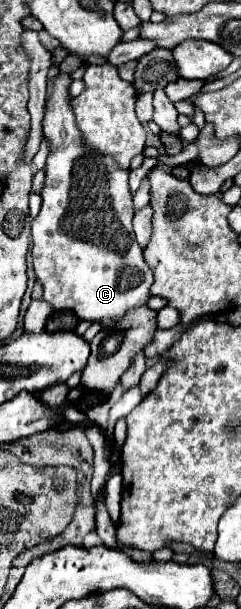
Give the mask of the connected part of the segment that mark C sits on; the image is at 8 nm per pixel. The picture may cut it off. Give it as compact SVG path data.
M57 75L53 95L47 101L43 135L49 143L49 155L45 165L45 181L41 189L41 211L31 223L33 245L33 271L37 281L43 285L45 299L51 303L55 311L73 311L83 321L105 321L105 319L121 319L129 309L137 305L145 305L149 295L149 287L153 281L151 269L143 259L143 249L135 241L135 233L131 227L133 219L133 195L129 191L129 169L117 165L117 161L109 155L101 155L95 149L87 147L83 135L75 123L75 115L71 111L69 97L69 75Z

